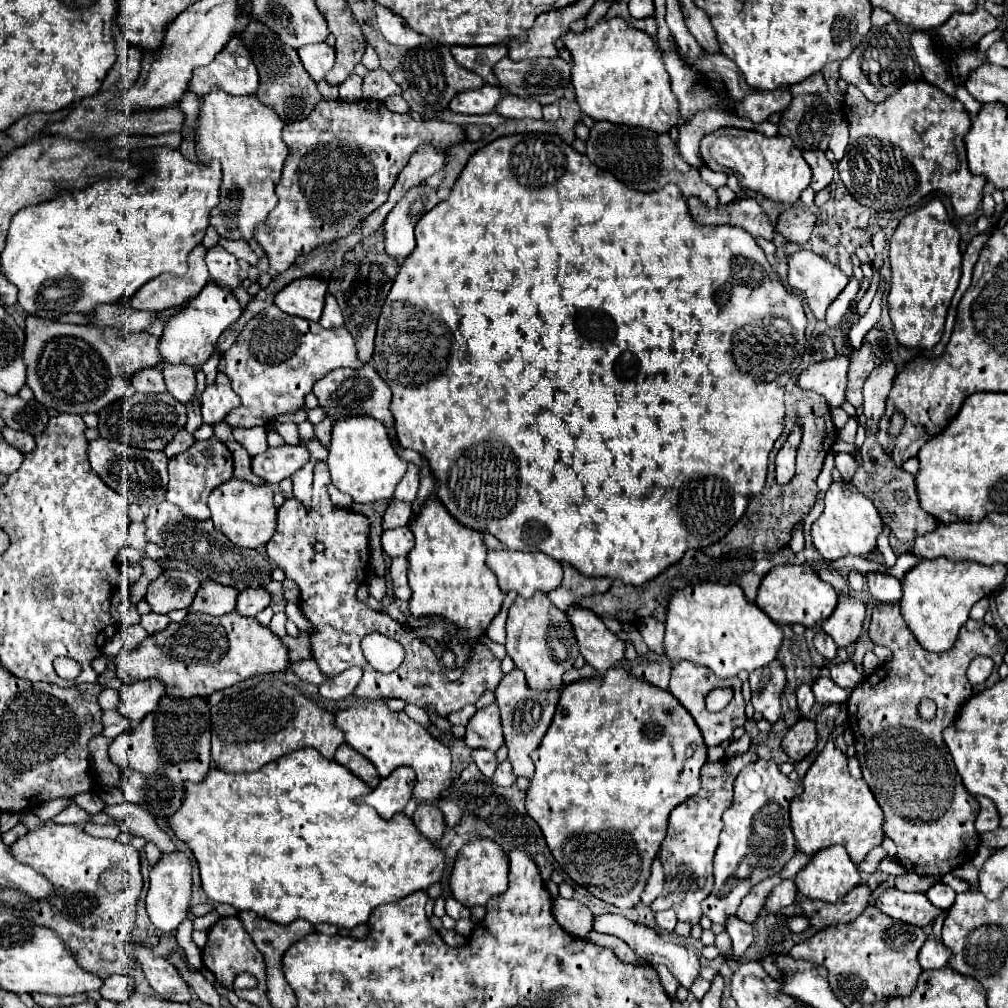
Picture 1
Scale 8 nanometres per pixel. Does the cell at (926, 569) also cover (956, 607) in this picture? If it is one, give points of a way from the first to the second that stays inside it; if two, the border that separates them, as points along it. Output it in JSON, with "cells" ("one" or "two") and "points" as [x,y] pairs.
{"cells":"one","points":[[946,605]]}

